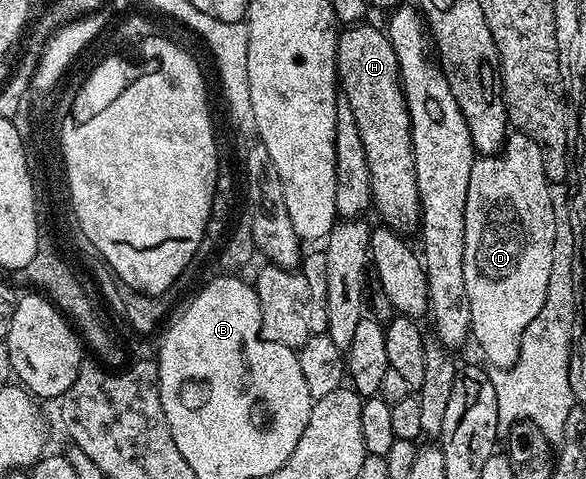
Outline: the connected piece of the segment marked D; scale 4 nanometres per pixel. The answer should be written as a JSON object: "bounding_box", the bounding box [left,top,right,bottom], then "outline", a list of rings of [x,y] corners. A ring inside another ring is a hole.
{"bounding_box":[465,132,555,370],"outline":[[[521,132],[508,133],[507,141],[497,154],[476,157],[473,172],[469,172],[469,196],[465,196],[465,292],[469,292],[469,312],[471,313],[470,337],[475,338],[479,350],[492,363],[494,369],[507,370],[517,360],[521,352],[521,336],[525,328],[533,320],[537,320],[537,312],[541,312],[541,304],[545,304],[545,292],[549,292],[549,271],[553,269],[553,236],[555,235],[555,200],[552,183],[545,176],[545,164],[541,164],[541,148],[529,140]]]}

